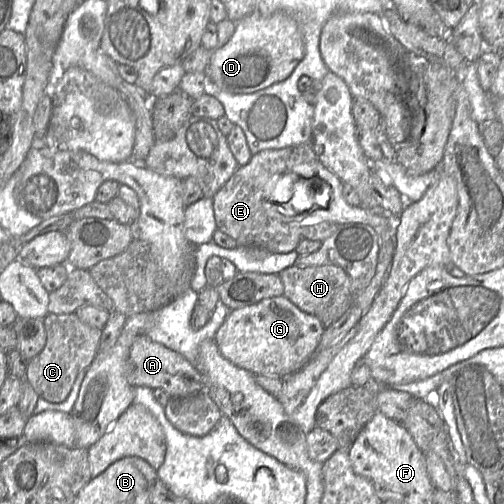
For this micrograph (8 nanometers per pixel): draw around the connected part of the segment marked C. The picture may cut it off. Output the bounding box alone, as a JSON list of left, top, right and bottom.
[24,313,102,403]

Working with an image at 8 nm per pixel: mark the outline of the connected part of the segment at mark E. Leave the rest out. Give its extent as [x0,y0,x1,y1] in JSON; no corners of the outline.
[213,143,343,254]

